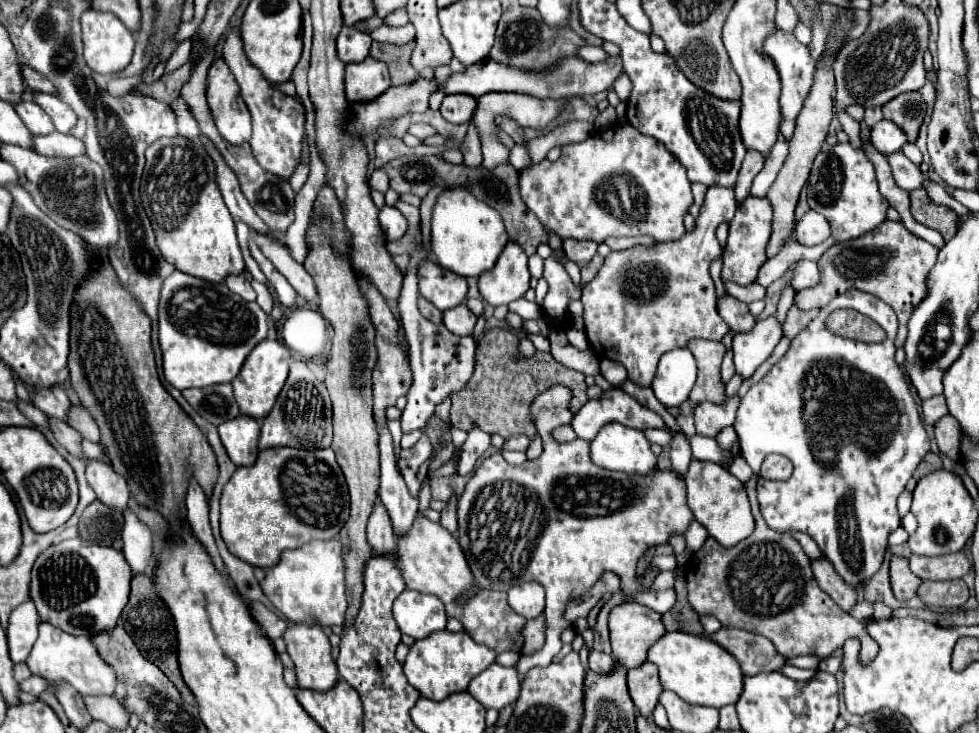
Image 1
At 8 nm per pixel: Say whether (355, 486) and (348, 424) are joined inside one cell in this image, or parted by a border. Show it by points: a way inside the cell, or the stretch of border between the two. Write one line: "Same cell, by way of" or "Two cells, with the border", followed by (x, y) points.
Same cell, by way of (351, 455)

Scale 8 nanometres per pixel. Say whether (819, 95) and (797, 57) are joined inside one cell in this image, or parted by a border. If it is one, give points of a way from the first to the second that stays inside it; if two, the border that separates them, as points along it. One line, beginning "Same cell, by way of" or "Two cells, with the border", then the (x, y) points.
Two cells, with the border (789, 141), (794, 135), (796, 118), (802, 111), (807, 95), (813, 86), (818, 60)

